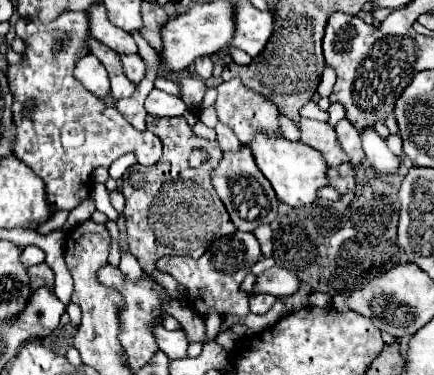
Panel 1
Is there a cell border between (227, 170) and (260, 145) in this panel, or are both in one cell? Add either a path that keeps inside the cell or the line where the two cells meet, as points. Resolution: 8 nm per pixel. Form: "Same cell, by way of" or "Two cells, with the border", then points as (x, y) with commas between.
Two cells, with the border (247, 144), (253, 153), (255, 164), (263, 173), (263, 176), (271, 183), (272, 189), (275, 191), (276, 197), (280, 202)

